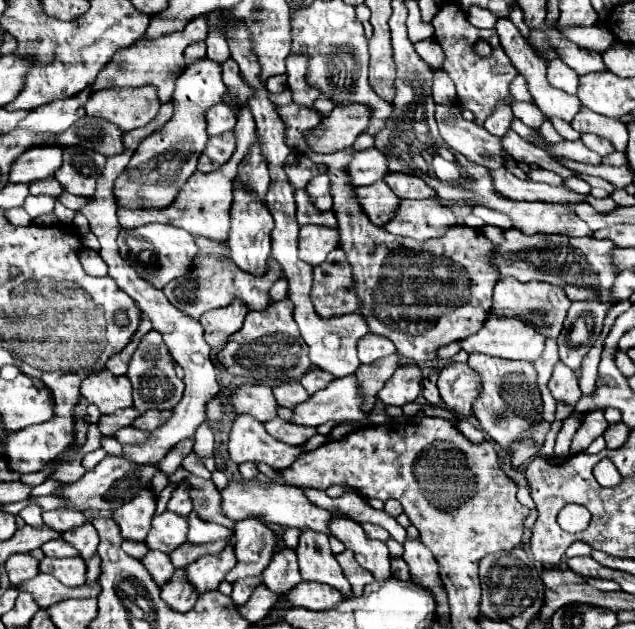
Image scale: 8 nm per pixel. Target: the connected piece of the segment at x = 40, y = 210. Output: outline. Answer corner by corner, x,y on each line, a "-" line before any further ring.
28,196
26,202
24,202
24,210
32,216
32,218
38,218
40,214
48,214
54,210
54,198
50,196

